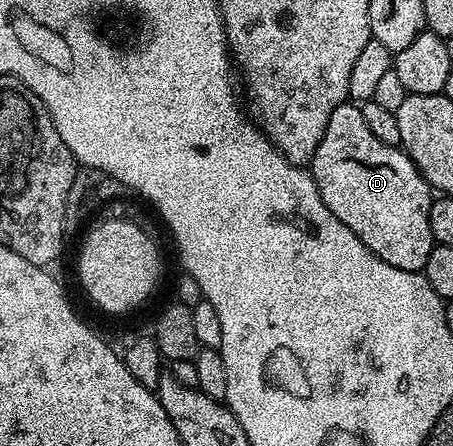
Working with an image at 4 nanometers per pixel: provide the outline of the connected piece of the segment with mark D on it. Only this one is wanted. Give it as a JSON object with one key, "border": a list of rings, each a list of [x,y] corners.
{"border":[[[346,104],[331,112],[327,132],[323,132],[319,148],[315,148],[311,173],[319,196],[323,196],[323,204],[327,204],[327,208],[331,208],[331,212],[339,216],[339,220],[343,220],[343,224],[347,224],[347,228],[351,228],[351,232],[355,232],[379,260],[387,260],[391,268],[403,268],[407,272],[424,271],[427,256],[431,256],[435,245],[429,219],[434,191],[404,150],[383,144],[383,140],[372,134],[371,128],[367,128],[367,120],[363,120],[360,105]]]}

